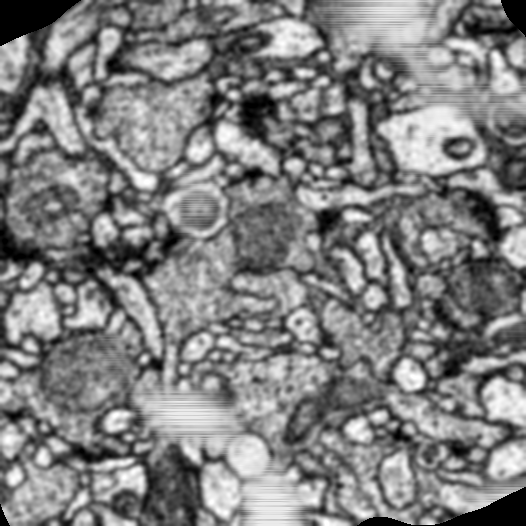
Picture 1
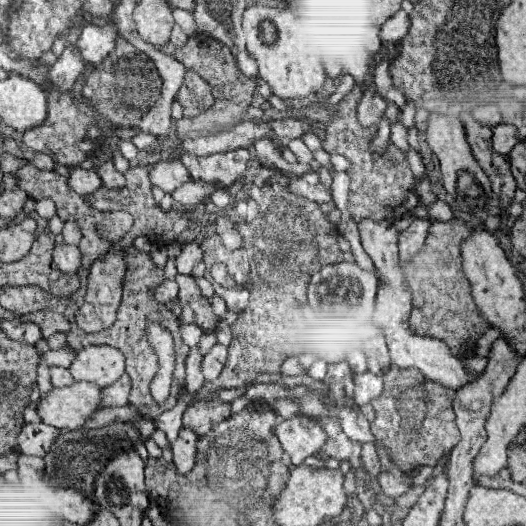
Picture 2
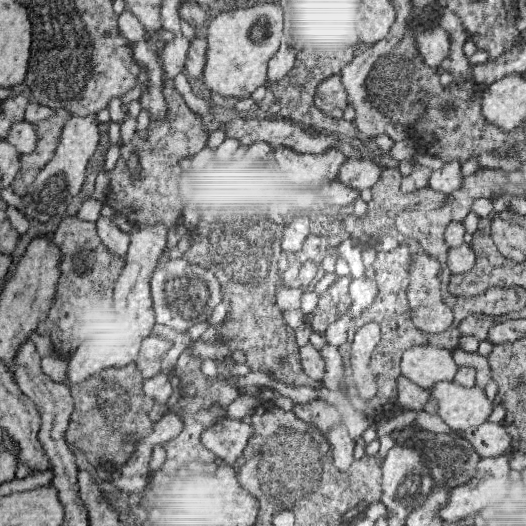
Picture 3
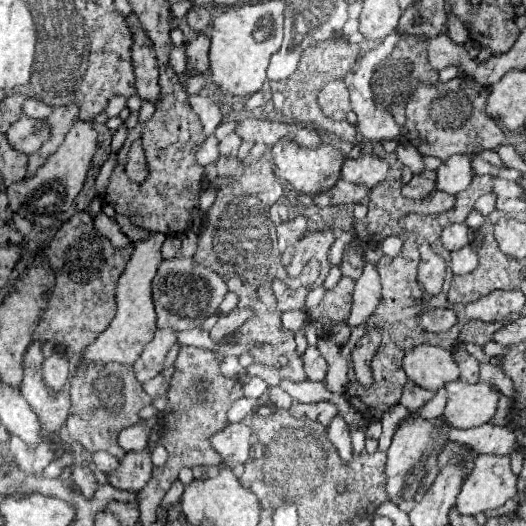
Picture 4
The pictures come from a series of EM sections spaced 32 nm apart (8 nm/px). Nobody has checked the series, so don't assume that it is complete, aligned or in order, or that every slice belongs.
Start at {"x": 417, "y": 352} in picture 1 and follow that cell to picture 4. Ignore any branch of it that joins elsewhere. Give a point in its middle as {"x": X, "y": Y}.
{"x": 422, "y": 185}

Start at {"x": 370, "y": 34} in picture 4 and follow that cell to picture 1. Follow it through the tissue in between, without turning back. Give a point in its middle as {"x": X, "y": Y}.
{"x": 521, "y": 247}

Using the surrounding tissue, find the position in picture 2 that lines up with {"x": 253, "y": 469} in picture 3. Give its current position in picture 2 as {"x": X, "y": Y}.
{"x": 272, "y": 469}

